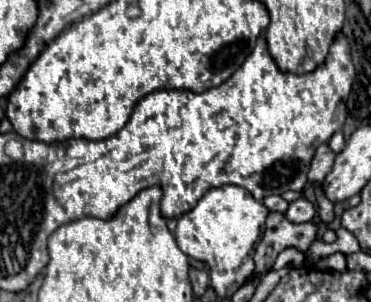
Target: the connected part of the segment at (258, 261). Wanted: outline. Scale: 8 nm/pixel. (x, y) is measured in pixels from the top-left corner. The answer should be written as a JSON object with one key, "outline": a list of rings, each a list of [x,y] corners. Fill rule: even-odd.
{"outline":[[[269,213],[265,225],[265,237],[255,249],[255,273],[259,277],[263,277],[271,269],[277,253],[281,253],[283,249],[295,247],[301,253],[307,251],[316,240],[318,232],[318,224],[315,222],[293,223],[283,213]]]}

